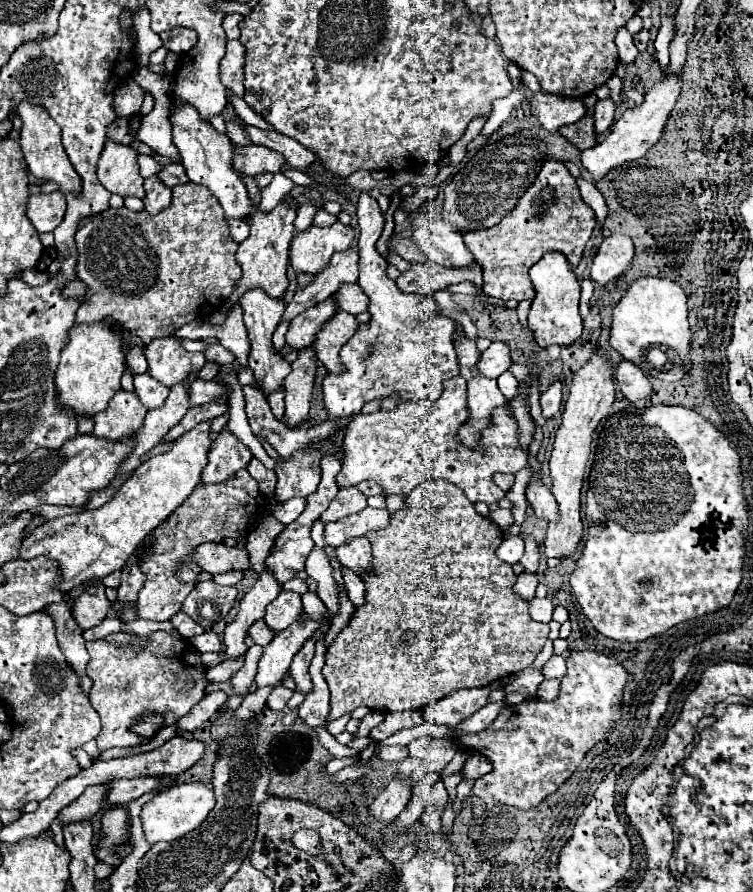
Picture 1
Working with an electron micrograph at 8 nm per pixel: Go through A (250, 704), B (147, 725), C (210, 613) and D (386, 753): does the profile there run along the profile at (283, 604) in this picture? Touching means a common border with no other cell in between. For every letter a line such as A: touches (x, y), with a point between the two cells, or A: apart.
A: apart
B: apart
C: apart
D: apart

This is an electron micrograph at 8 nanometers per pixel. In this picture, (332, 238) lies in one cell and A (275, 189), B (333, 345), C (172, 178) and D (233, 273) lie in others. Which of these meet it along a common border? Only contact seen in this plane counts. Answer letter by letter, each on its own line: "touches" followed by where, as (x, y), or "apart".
A: apart
B: apart
C: apart
D: apart

